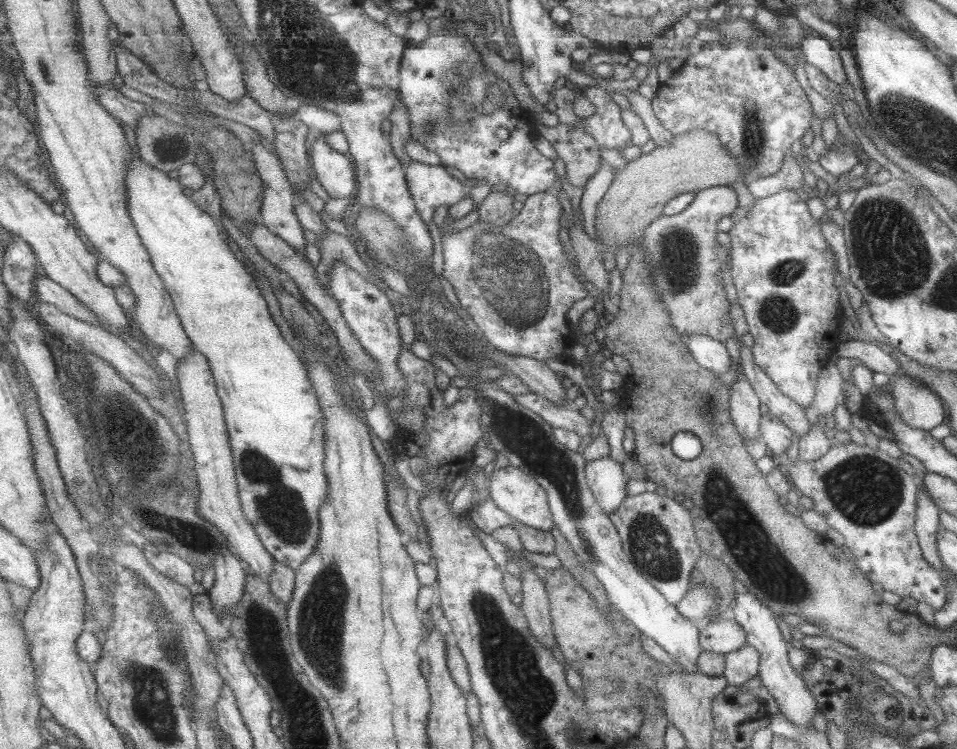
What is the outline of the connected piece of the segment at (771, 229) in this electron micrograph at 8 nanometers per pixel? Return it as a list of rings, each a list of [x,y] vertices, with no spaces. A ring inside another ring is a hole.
[[[792,189],[757,198],[750,210],[737,207],[731,218],[733,227],[729,234],[732,245],[732,280],[739,296],[738,302],[750,327],[748,332],[754,339],[751,346],[754,361],[766,371],[783,395],[802,409],[808,410],[816,399],[820,371],[830,361],[837,344],[841,342],[843,324],[847,323],[840,305],[840,290],[834,284],[834,251],[828,247],[820,229],[825,218],[814,219],[803,193]]]

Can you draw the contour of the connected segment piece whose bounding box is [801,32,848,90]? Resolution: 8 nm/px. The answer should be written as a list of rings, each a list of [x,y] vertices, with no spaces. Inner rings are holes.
[[[811,32],[801,43],[801,49],[809,64],[820,69],[828,79],[840,85],[843,90],[848,80],[835,43]]]

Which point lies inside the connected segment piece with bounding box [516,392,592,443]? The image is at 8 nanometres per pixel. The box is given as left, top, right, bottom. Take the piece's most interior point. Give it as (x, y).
(569, 418)

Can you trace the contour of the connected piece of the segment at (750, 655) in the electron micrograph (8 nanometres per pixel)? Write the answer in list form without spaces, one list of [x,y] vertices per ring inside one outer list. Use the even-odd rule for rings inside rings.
[[[750,644],[726,655],[723,676],[728,680],[728,685],[738,686],[759,676],[759,660],[759,653]]]

